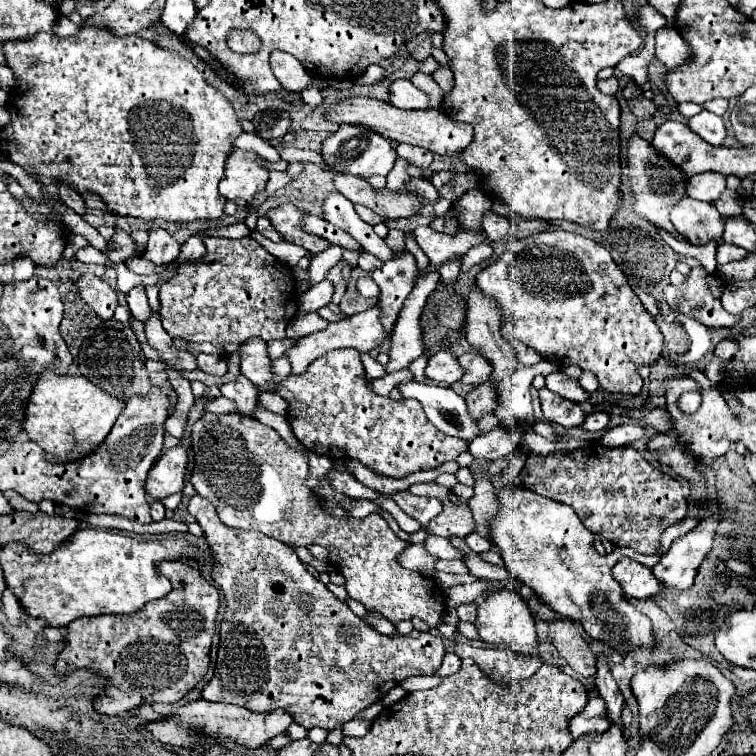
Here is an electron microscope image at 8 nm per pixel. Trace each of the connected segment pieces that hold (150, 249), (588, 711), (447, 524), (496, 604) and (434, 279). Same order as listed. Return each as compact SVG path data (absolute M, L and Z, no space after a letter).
M151 229L149 231L149 243L145 249L145 259L163 265L163 263L171 263L179 257L181 253L181 245L165 231L165 229Z
M591 695L585 709L571 719L569 731L577 739L579 735L589 733L589 731L603 733L609 729L609 725L611 725L609 719L605 719L605 701L599 695Z
M417 483L411 485L409 491L413 495L431 495L437 497L443 503L441 515L429 521L429 531L443 537L461 537L465 539L469 533L475 531L473 515L469 511L469 503L453 493L453 489L447 489L437 483Z
M501 589L485 599L485 603L479 603L477 607L477 619L475 627L479 631L479 637L485 643L495 643L495 645L533 645L537 643L537 633L535 633L535 617L529 611L527 601L523 597L507 597L509 591Z
M429 271L415 281L415 287L409 293L403 309L399 311L399 317L391 331L391 347L389 347L391 361L385 367L387 373L399 371L407 367L413 359L423 355L423 335L419 317L427 297L437 287L439 277L441 277L439 271Z

